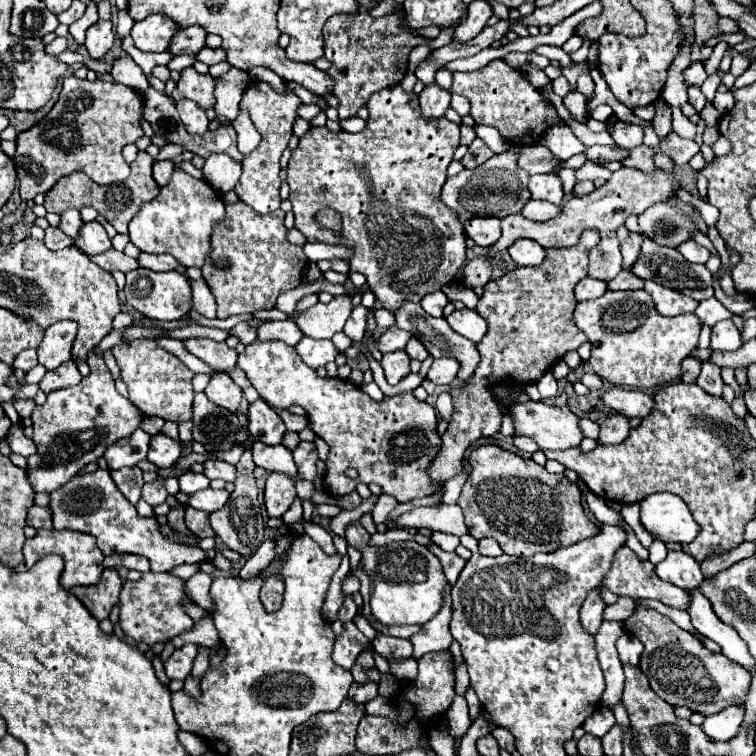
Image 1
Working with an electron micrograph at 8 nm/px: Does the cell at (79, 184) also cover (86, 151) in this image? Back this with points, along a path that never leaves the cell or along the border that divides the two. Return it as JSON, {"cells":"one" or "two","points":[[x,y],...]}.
{"cells":"two","points":[[45,194],[55,186],[55,183],[60,182],[62,178],[78,173],[85,174],[99,185],[120,183],[130,175],[130,165]]}

